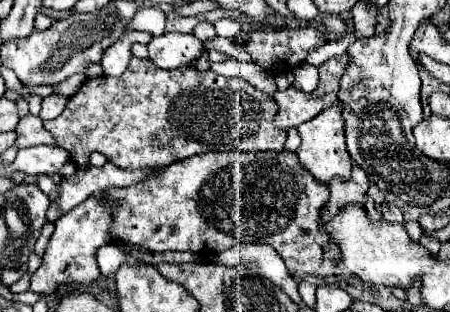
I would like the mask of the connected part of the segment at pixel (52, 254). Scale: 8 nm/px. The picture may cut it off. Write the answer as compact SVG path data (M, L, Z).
M90 196L82 204L74 206L68 214L56 220L56 230L48 242L40 268L34 272L30 290L38 294L52 294L60 284L88 284L94 282L100 274L96 252L100 246L108 244L106 236L110 236L110 220L114 220L114 212L110 212L110 200L102 200L102 196Z

